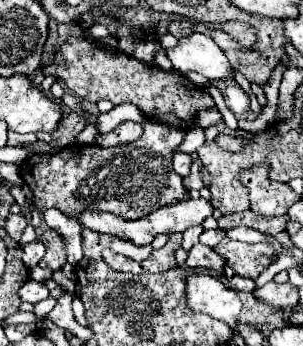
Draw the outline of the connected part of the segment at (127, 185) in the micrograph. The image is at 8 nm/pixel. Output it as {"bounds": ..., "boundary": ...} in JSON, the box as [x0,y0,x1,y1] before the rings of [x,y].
{"bounds":[19,120,187,220],"boundary":[[[147,120],[145,132],[131,144],[101,148],[97,144],[73,144],[55,154],[31,154],[19,166],[23,182],[33,194],[37,210],[61,210],[67,218],[77,218],[85,210],[111,212],[125,220],[143,218],[159,206],[187,200],[183,178],[171,168],[173,150],[183,142],[185,130]]]}

